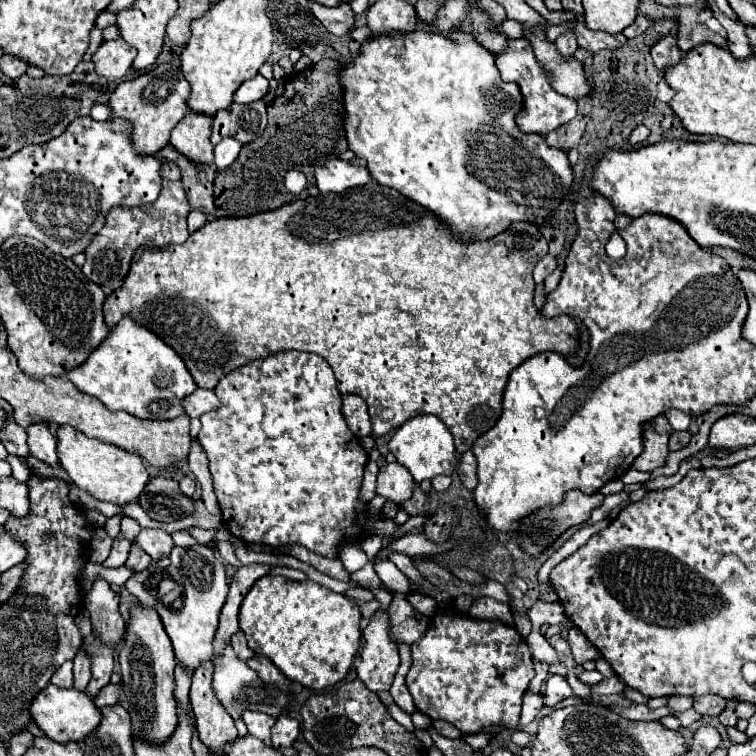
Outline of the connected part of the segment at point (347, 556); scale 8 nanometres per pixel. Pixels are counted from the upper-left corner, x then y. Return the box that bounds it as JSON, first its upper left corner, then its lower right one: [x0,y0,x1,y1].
[341,545,369,573]

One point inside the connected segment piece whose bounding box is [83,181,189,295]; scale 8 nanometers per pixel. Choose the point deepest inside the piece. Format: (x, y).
(164, 222)

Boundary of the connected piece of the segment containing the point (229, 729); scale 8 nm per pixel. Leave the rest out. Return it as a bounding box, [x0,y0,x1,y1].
[191,661,237,755]

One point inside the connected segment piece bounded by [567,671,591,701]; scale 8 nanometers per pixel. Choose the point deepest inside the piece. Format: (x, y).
(580, 689)

